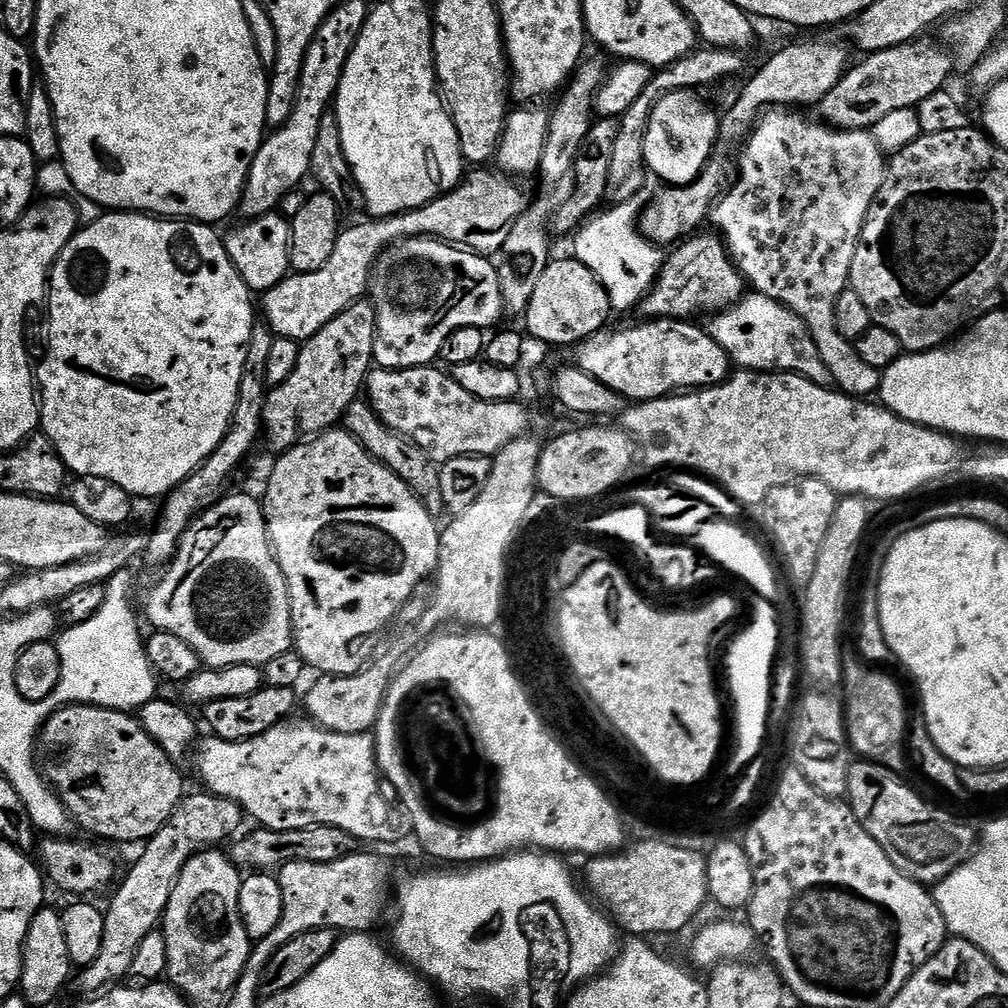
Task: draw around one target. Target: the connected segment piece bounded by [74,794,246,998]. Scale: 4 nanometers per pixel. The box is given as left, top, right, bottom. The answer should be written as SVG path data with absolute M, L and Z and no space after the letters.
M185 795L174 814L162 826L162 830L158 830L158 834L154 834L143 845L144 853L133 862L124 881L122 876L115 885L116 893L113 894L108 908L103 909L102 950L98 950L98 958L94 958L90 966L79 969L74 980L77 997L103 996L131 977L131 967L138 953L138 946L142 945L148 934L161 927L170 894L185 862L197 852L220 846L227 836L235 837L241 831L240 823L246 820L246 816L240 805L232 800L221 800L219 796L203 795Z

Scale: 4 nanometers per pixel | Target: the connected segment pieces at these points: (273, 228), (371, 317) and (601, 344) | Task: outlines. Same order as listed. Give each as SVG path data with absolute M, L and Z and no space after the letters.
M279 211L268 212L259 216L257 220L244 220L233 230L229 236L223 237L224 249L230 258L230 262L238 270L242 282L247 286L248 291L253 294L263 294L278 286L288 275L292 263L290 262L290 246L292 245L292 226L287 216L281 216Z
M363 299L351 304L345 312L326 322L318 334L301 343L294 374L268 393L262 436L276 454L289 452L297 444L335 429L343 421L346 410L365 387L374 364L375 341L376 308Z
M648 318L645 324L636 324L633 328L620 328L617 332L601 330L596 335L584 341L575 349L575 363L590 378L598 378L610 390L623 396L628 402L643 402L657 400L663 396L671 396L681 390L699 390L711 388L714 384L722 384L730 375L730 361L726 350L710 338L710 334L703 328L695 328L695 323L688 320L673 320L671 318Z

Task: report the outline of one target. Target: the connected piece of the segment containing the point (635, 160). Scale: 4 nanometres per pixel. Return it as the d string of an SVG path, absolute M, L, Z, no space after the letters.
M701 47L699 50L691 52L689 56L684 56L678 62L668 65L667 68L661 68L653 75L652 81L642 90L641 96L626 110L624 115L619 117L618 139L615 142L618 153L618 172L624 175L624 181L620 188L624 194L632 194L640 184L640 168L645 167L644 162L644 143L646 142L646 130L650 126L650 114L654 106L666 94L677 92L683 88L689 90L699 89L699 84L716 84L719 80L728 80L731 76L736 76L744 68L744 60L739 51L735 48L709 48Z

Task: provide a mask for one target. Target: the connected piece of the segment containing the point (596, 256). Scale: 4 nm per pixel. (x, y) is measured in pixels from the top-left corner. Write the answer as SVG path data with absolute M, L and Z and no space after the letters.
M624 198L621 204L613 208L605 207L597 211L574 236L575 259L583 262L592 271L594 278L602 282L617 313L628 312L639 305L655 284L660 275L660 265L666 259L665 253L640 233L638 221L642 204L632 199L636 198Z

